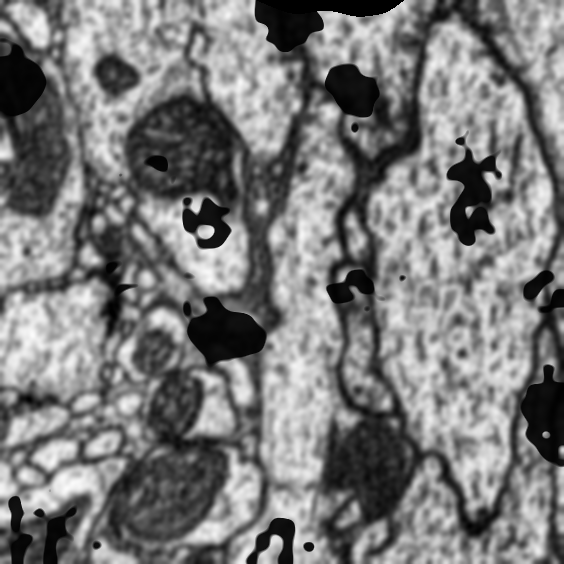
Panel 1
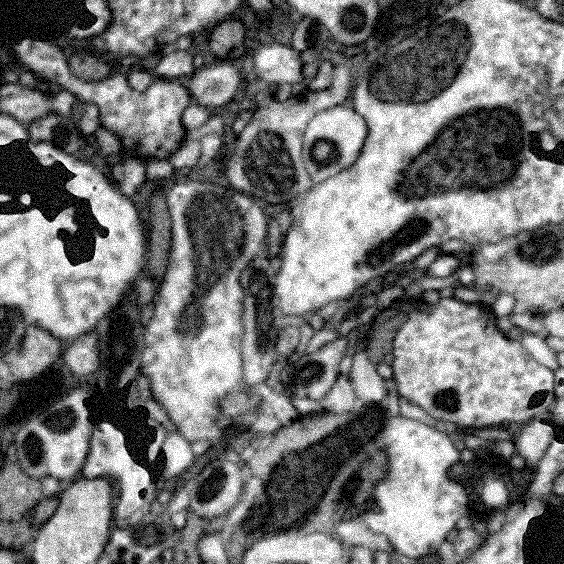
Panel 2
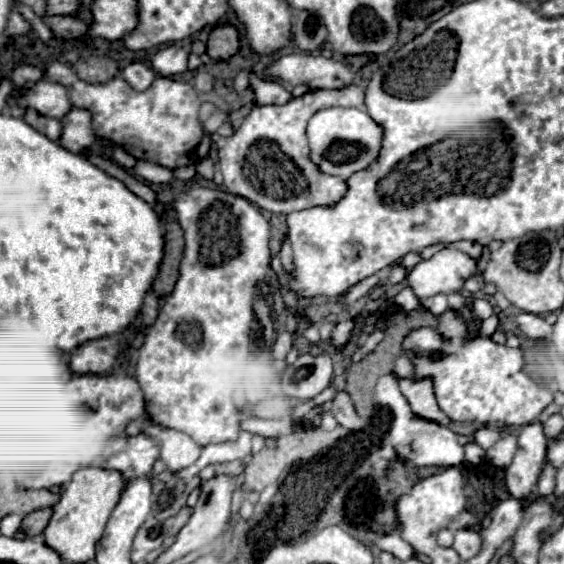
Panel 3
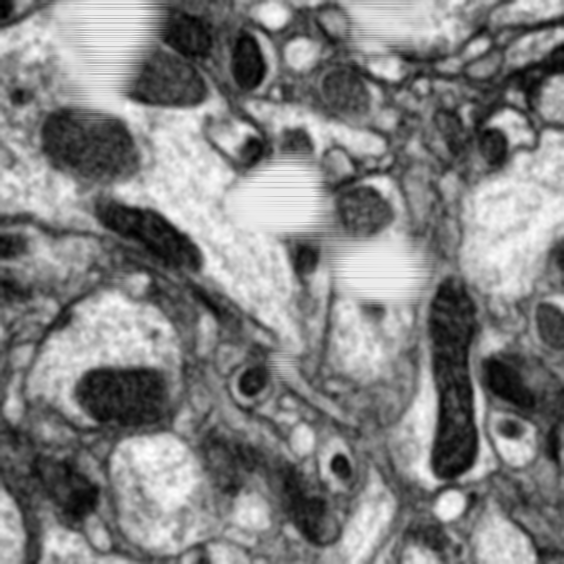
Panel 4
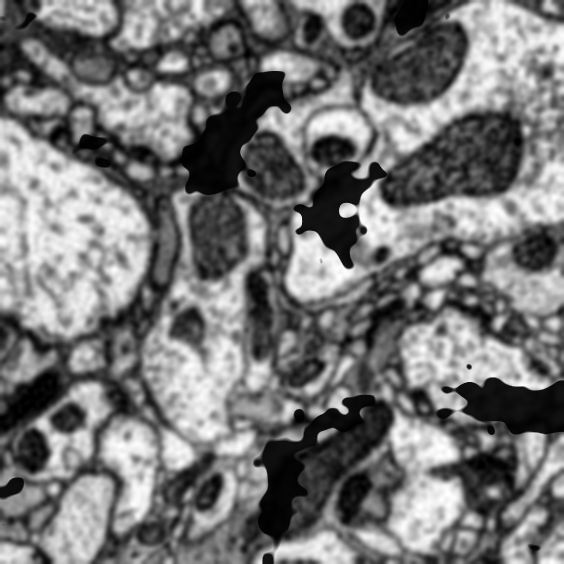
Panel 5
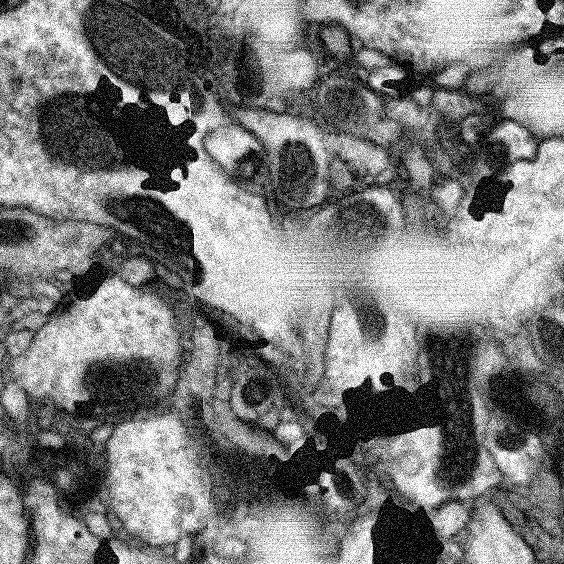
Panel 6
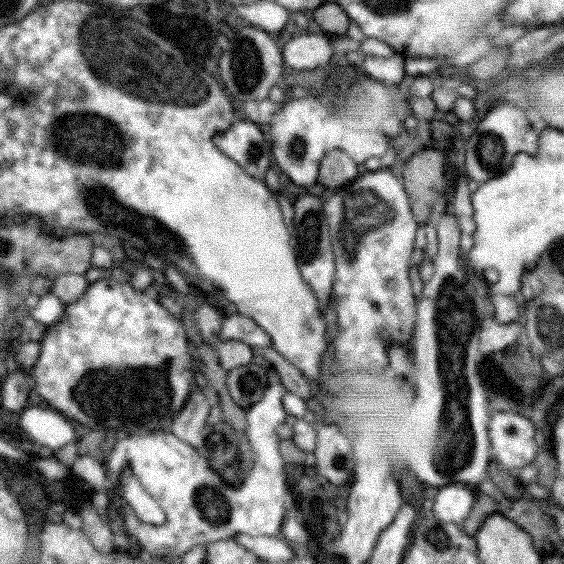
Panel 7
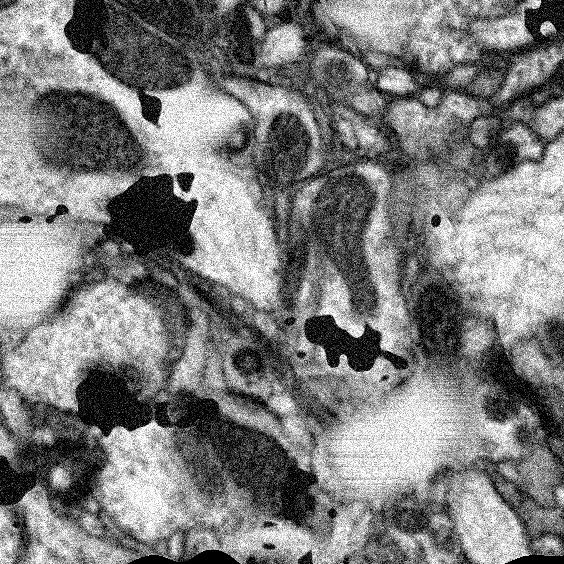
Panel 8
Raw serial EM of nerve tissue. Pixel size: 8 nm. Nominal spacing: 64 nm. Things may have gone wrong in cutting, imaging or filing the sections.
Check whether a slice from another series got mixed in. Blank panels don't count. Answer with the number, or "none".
1

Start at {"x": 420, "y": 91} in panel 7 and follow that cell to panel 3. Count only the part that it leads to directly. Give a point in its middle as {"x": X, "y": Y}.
{"x": 139, "y": 76}

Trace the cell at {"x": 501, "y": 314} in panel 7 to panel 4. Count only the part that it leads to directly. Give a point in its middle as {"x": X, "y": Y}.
{"x": 514, "y": 321}

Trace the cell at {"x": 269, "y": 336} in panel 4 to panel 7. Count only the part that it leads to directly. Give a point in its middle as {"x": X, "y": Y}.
{"x": 238, "y": 327}

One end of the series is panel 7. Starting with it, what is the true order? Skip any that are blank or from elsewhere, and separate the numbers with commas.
7, 4, 6, 8, 2, 5, 3

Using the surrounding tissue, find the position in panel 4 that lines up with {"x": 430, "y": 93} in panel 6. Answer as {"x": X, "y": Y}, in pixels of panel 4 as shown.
{"x": 429, "y": 80}

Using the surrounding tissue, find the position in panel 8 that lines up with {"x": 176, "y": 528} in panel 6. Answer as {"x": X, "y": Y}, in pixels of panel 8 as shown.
{"x": 169, "y": 526}

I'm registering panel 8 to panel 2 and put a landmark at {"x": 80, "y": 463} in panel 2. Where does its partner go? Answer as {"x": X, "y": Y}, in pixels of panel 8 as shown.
{"x": 475, "y": 448}

